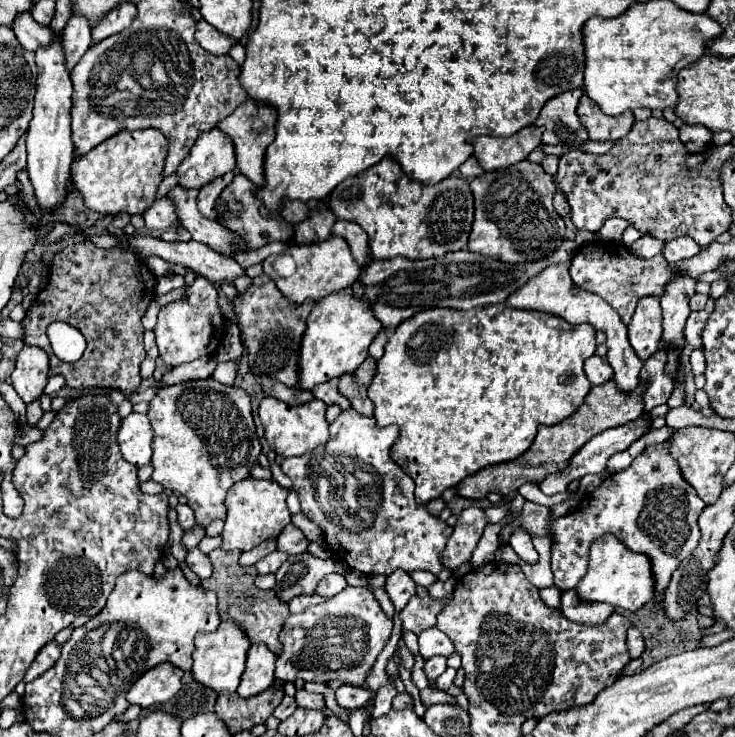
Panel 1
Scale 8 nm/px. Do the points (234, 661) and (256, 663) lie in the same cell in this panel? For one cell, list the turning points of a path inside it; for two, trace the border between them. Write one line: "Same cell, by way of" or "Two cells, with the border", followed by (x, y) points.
Two cells, with the border (236, 692), (238, 690), (238, 685), (241, 681), (242, 673), (244, 673), (245, 671), (245, 664), (248, 651), (250, 650), (250, 647), (253, 644)

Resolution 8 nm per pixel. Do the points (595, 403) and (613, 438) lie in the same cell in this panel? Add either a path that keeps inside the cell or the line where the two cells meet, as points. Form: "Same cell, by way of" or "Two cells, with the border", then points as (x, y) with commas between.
Two cells, with the border (568, 468), (572, 457), (585, 444), (588, 444), (592, 437), (598, 436), (606, 429), (631, 423), (645, 413)

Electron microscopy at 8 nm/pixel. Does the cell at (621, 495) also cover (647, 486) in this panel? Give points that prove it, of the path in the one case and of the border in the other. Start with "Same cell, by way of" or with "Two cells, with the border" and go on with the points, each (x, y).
Same cell, by way of (632, 488)

